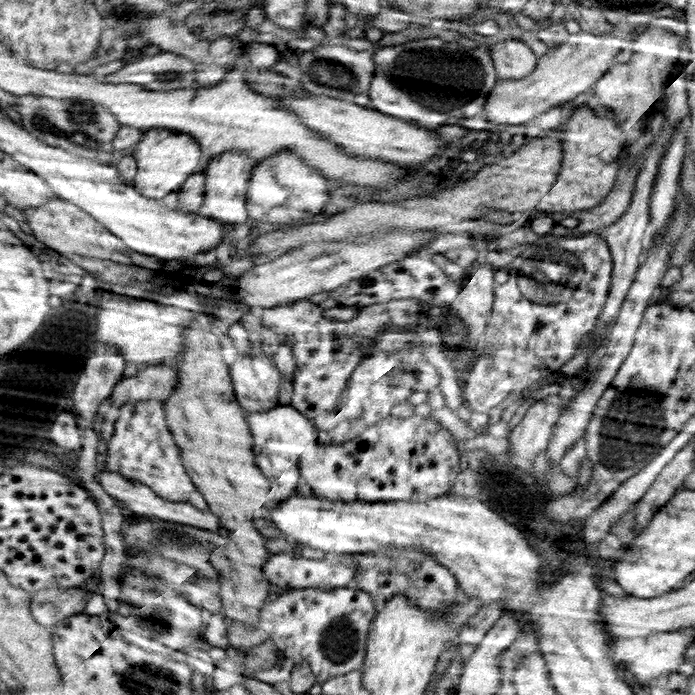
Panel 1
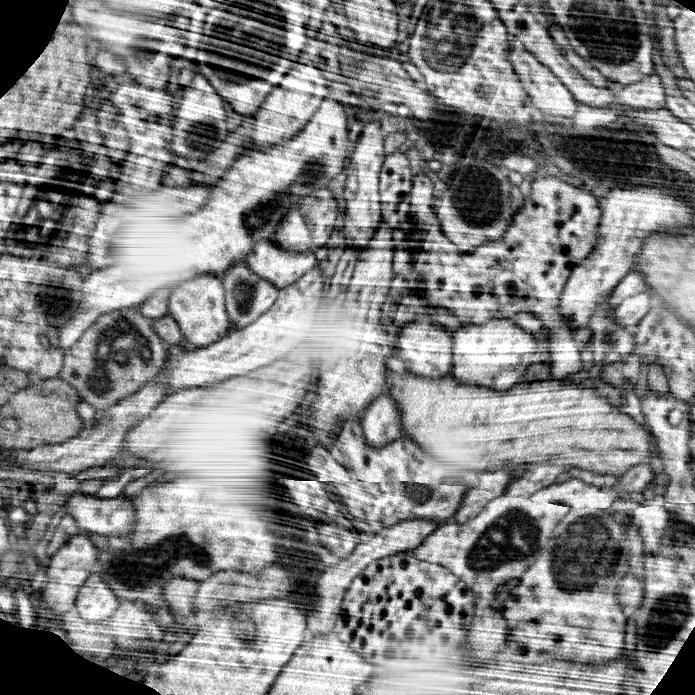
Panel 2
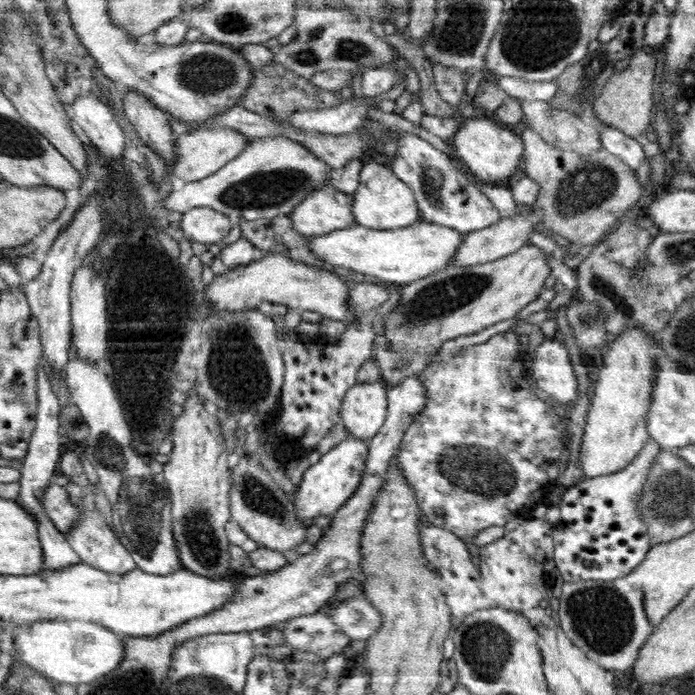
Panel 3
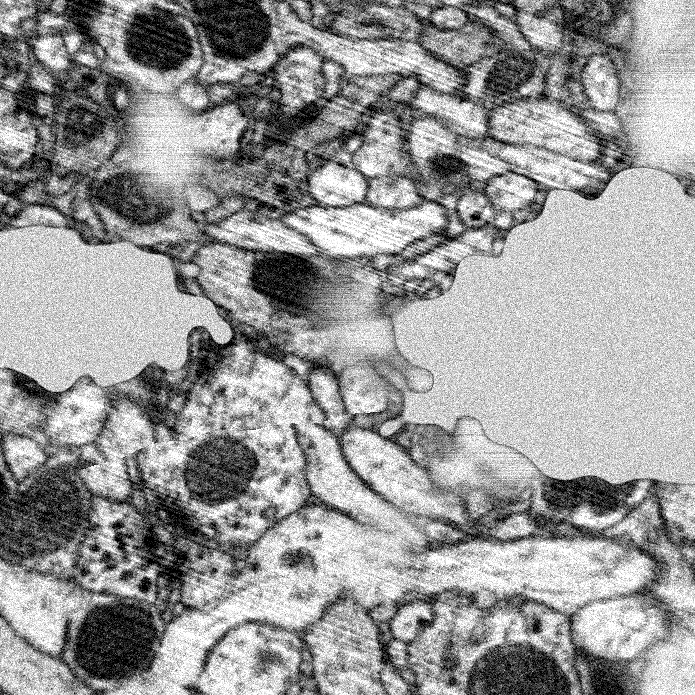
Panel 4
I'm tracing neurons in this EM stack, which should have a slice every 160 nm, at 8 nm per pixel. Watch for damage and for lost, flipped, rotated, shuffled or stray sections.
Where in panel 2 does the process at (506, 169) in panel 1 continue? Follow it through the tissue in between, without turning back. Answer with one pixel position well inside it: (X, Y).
(372, 16)

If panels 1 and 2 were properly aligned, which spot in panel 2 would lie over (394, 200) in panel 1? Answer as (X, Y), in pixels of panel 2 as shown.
(333, 150)

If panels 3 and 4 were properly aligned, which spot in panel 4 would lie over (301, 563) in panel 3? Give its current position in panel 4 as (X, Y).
(409, 538)

